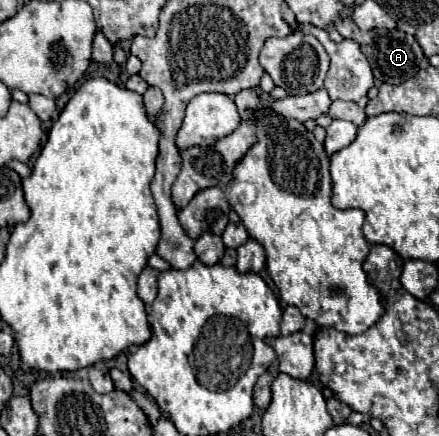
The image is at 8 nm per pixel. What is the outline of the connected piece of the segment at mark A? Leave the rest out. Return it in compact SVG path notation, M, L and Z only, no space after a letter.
M349 17L341 19L335 23L335 29L345 37L345 39L353 39L361 45L363 53L367 55L373 75L375 79L379 79L381 83L393 83L393 85L401 85L407 79L411 79L417 71L419 71L419 63L423 61L423 51L419 47L419 43L415 41L413 35L407 35L399 29L395 31L385 31L385 29L373 29L373 31L361 31Z

